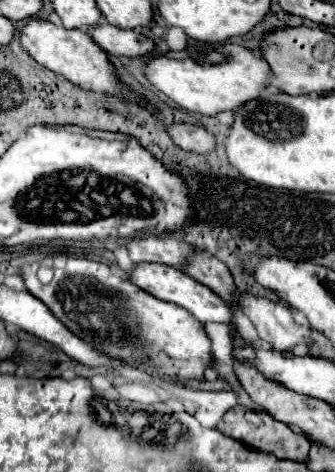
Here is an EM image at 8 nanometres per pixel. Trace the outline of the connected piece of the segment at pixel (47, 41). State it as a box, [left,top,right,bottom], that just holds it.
[20,18,126,94]

